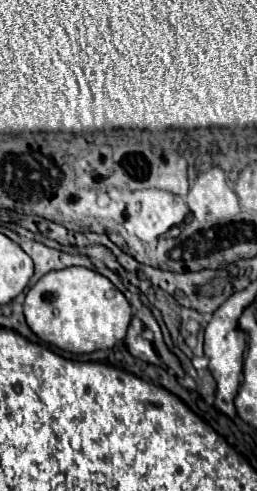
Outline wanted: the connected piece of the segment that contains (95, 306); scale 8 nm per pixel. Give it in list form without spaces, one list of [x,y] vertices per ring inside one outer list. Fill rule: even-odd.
[[[77,265],[43,275],[29,289],[23,309],[27,325],[39,339],[77,355],[113,347],[125,337],[131,321],[127,297],[101,273]]]

